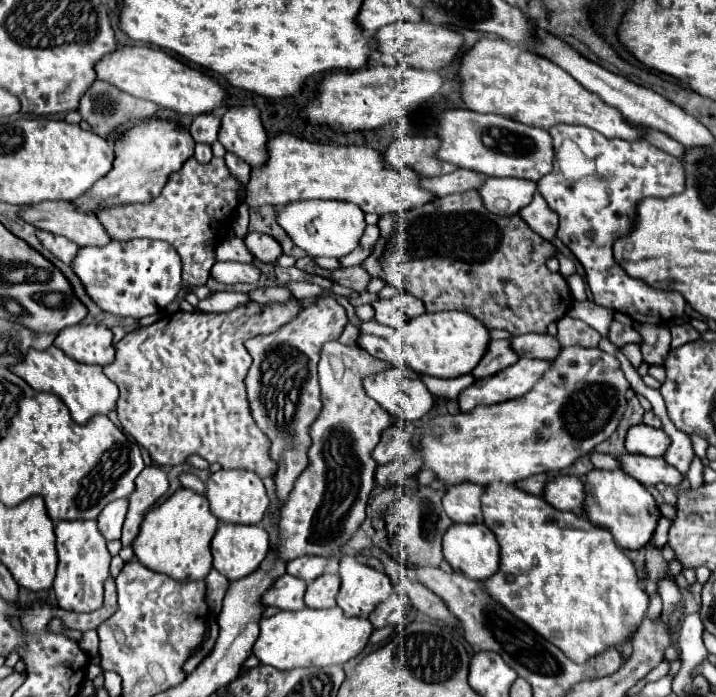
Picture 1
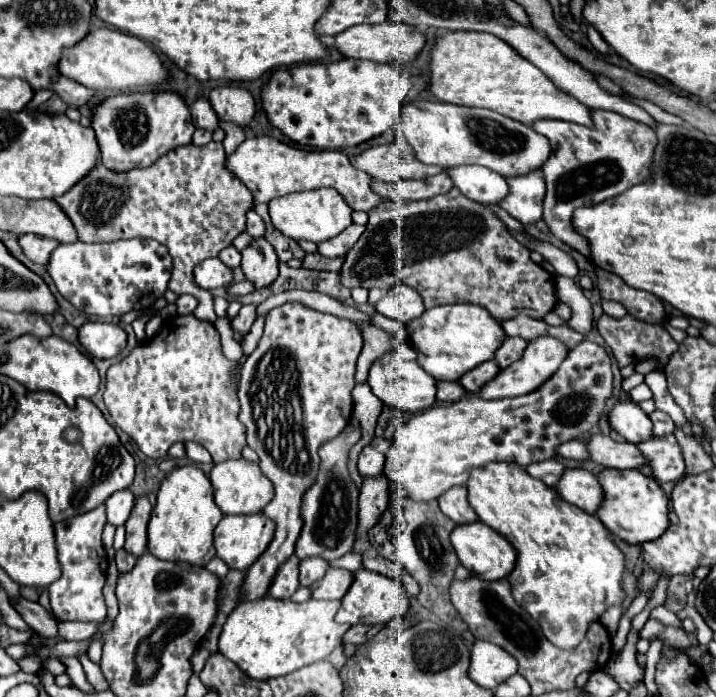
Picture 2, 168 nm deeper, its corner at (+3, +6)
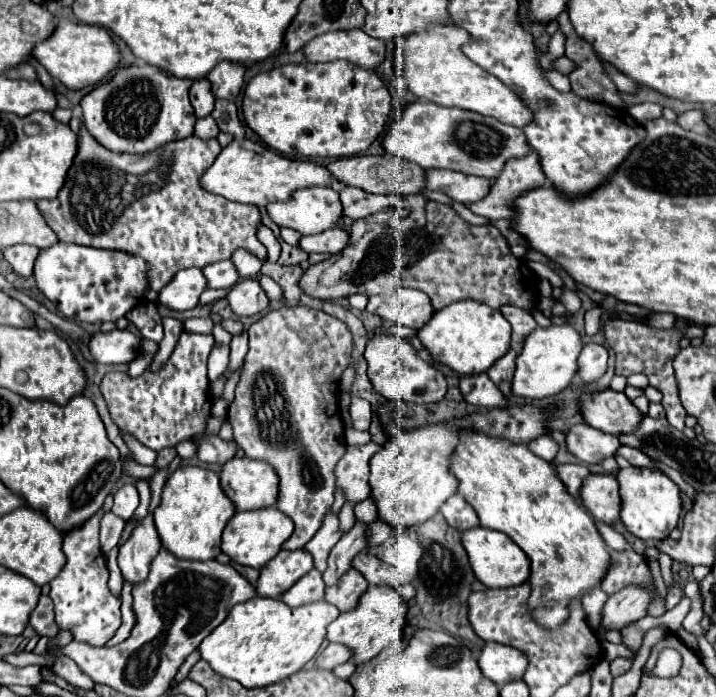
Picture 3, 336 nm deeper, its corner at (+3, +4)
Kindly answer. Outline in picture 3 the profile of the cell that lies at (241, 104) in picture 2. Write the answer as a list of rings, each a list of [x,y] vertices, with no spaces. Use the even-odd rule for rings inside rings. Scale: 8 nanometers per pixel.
[[[217,65],[217,69],[207,77],[211,81],[213,95],[217,99],[235,101],[243,87],[243,73],[245,69],[241,69],[241,65]]]

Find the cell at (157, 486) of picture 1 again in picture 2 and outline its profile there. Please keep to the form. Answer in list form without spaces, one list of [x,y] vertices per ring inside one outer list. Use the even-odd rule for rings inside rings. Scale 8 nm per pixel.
[[[139,497],[135,503],[135,509],[131,517],[127,519],[127,539],[125,539],[125,551],[139,557],[147,551],[147,523],[151,517],[151,503],[147,497]]]

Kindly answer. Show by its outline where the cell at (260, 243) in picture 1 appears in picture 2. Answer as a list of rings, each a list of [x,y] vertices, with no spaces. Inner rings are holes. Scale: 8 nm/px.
[[[255,239],[253,245],[247,247],[241,255],[241,269],[245,279],[251,281],[255,289],[269,287],[277,279],[277,255],[265,239]]]

